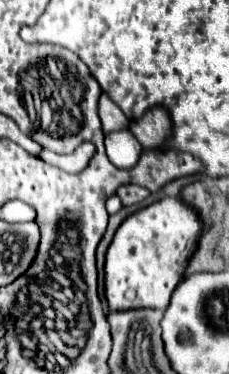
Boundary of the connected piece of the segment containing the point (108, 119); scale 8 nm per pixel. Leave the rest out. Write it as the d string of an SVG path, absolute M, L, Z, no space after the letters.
M103 93L98 101L98 112L105 134L129 127L129 120L121 109L112 102L107 94Z

